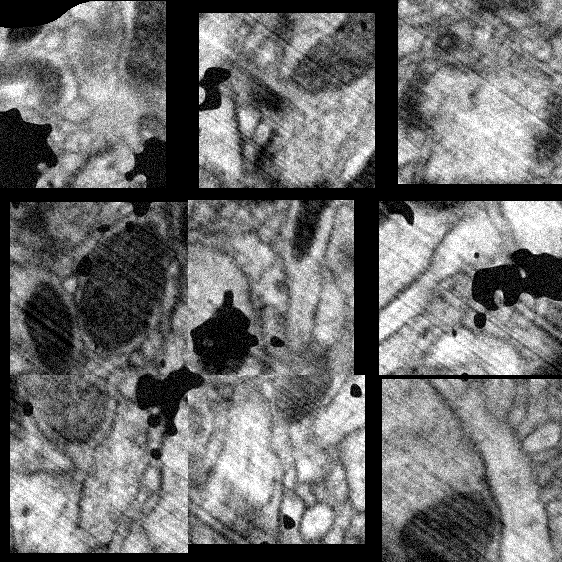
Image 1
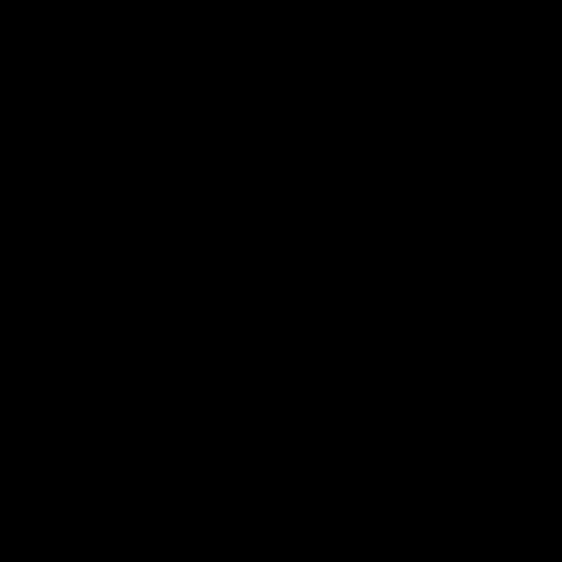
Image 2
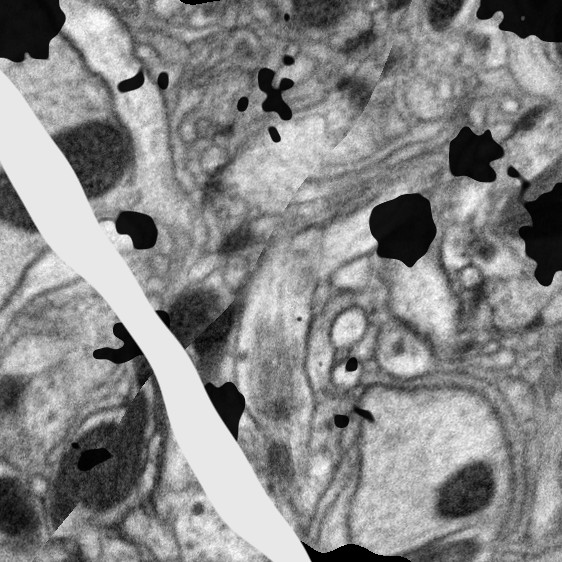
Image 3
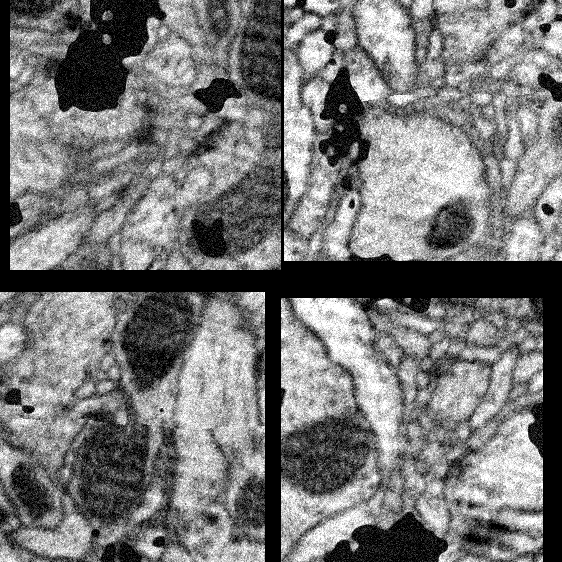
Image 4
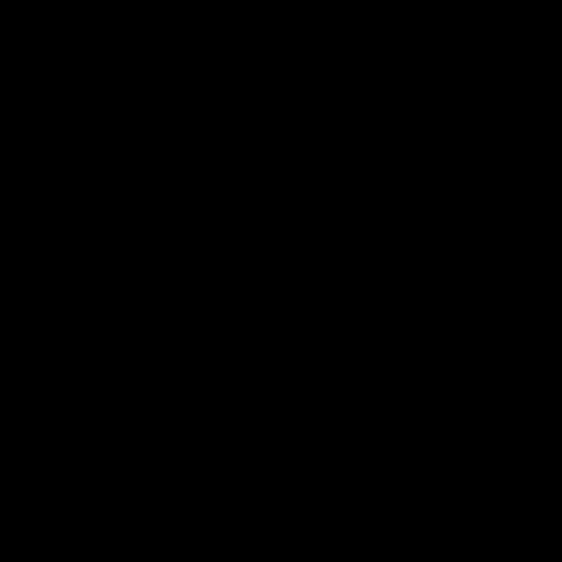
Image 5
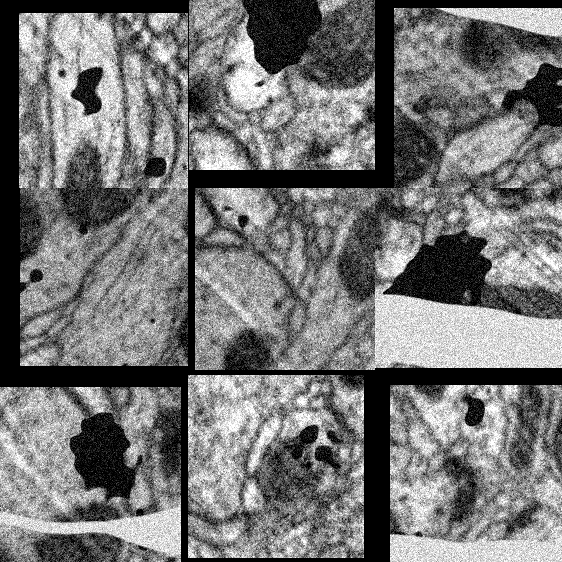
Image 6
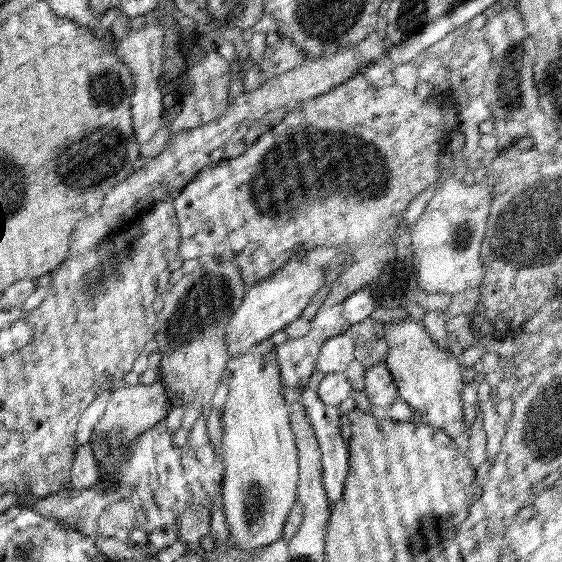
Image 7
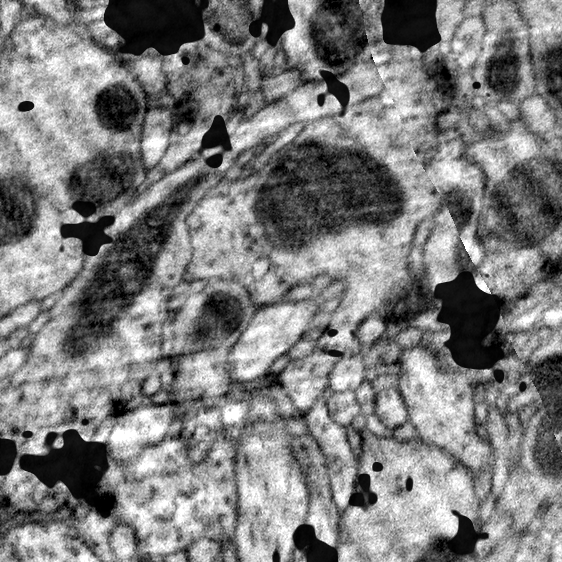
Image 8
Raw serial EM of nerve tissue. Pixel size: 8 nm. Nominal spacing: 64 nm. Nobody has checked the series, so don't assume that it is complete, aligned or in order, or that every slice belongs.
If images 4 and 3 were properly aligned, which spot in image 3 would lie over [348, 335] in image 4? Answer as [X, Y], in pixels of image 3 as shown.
[107, 45]

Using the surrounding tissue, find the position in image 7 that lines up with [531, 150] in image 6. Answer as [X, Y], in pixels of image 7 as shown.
[327, 300]

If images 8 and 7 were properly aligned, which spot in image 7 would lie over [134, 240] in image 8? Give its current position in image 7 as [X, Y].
[126, 220]

